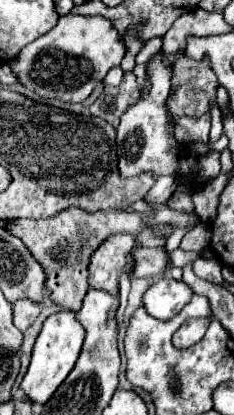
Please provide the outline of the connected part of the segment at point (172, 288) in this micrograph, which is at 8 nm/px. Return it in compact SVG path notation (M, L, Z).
M163 277L145 291L143 307L151 317L167 321L189 303L189 295L193 295L193 291L183 281Z

